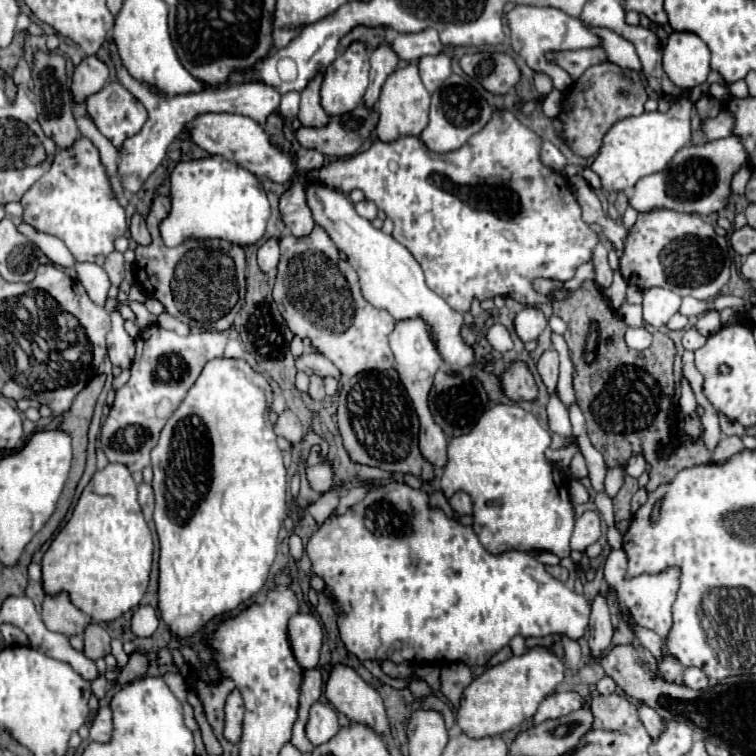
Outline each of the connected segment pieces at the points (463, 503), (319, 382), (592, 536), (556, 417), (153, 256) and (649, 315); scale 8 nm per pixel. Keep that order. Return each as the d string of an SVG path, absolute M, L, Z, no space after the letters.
M457 491L457 493L449 499L449 503L451 503L453 511L459 513L459 515L469 515L469 513L473 511L473 501L471 501L471 497L469 497L465 491Z
M311 377L311 383L309 383L309 391L307 395L315 401L323 401L325 399L325 389L323 389L323 379L321 377Z
M585 511L575 521L575 531L571 535L571 549L585 551L591 543L595 543L601 537L601 523L597 511Z
M557 395L549 397L547 415L549 415L549 429L551 429L551 433L557 433L561 437L571 437L573 435L567 409L563 407L563 403L561 403L561 399Z
M157 193L147 215L147 227L153 241L147 247L137 245L135 249L135 281L147 297L159 299L167 313L195 331L225 331L233 325L235 315L245 301L245 253L239 245L231 245L229 257L219 247L219 241L203 239L187 239L173 249L165 247L159 235L159 223L167 217L169 209L169 197Z
M653 287L645 291L645 311L643 311L643 319L647 325L653 327L663 327L677 311L681 305L681 297L671 293L671 291L663 291L661 287Z

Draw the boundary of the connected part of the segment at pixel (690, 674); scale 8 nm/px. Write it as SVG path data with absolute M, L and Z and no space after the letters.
M689 667L685 669L685 685L691 689L703 689L703 685L707 685L707 677L703 671Z

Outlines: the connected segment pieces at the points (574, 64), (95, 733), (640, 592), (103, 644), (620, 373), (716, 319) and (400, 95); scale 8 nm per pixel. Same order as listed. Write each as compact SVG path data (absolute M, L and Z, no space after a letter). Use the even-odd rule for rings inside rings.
M577 49L577 51L565 51L565 53L549 53L547 57L559 63L573 79L579 79L587 67L605 61L605 51L603 49Z
M99 705L99 709L95 711L95 719L91 725L91 741L99 741L99 743L107 743L111 739L111 729L113 729L113 721L111 721L111 709L107 705Z
M617 549L617 551L611 551L611 555L605 561L605 579L617 591L619 605L627 607L641 627L655 631L665 641L673 623L671 607L679 591L679 567L667 567L667 571L661 571L655 575L639 575L639 577L627 579L627 555L623 549Z
M91 623L87 629L85 629L85 655L87 659L99 659L99 657L105 657L107 653L111 653L111 637L109 633L97 625L97 623Z
M593 281L581 283L579 289L569 291L565 299L553 299L553 315L561 317L567 323L565 341L571 351L571 359L575 365L575 397L577 403L587 419L589 427L589 439L597 451L601 451L607 467L625 465L631 455L643 453L645 459L651 465L651 485L647 487L659 487L663 483L671 483L675 475L681 469L697 467L703 463L711 463L711 453L705 449L703 439L691 441L689 437L681 435L675 425L669 423L667 413L671 409L671 399L675 393L675 381L673 381L673 359L675 359L675 345L669 335L665 333L653 333L653 343L645 351L629 349L623 335L627 331L625 321L617 315L613 307L605 301L605 297L597 291ZM673 447L673 453L663 453L665 449Z
M707 311L705 315L699 317L699 321L695 323L695 329L705 337L713 335L715 331L721 329L721 313L719 311Z
M409 63L407 67L395 69L389 77L387 83L383 83L383 91L379 95L377 103L379 111L379 125L375 129L377 137L381 141L395 141L401 135L419 135L425 125L427 125L427 115L429 115L429 91L423 87L419 69L415 63Z

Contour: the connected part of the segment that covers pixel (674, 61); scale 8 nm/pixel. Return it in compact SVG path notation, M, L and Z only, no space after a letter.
M673 31L663 49L663 69L681 89L693 89L707 81L709 59L709 47L687 31Z

